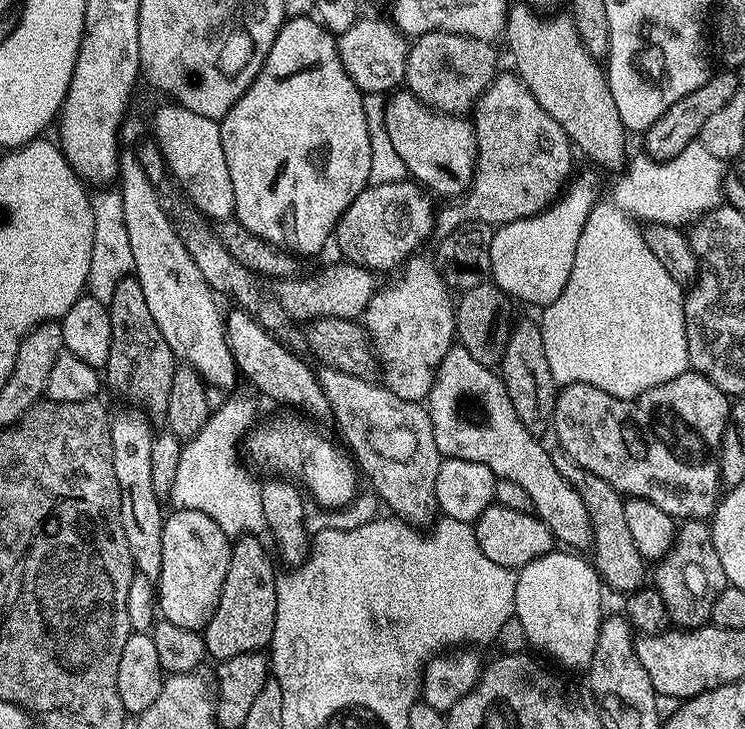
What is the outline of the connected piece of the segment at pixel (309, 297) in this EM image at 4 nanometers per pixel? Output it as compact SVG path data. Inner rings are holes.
M339 262L329 268L321 270L317 276L297 275L295 278L287 278L279 281L275 286L275 299L288 313L289 317L307 321L309 318L333 316L334 318L346 318L354 320L363 317L364 311L372 295L378 289L377 273L371 272L357 264ZM308 316L308 317L307 317Z

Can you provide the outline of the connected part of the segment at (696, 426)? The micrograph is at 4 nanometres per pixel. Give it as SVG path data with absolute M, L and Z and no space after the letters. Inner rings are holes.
M689 370L678 374L678 378L670 378L670 382L662 382L662 386L646 390L634 400L614 398L606 390L598 390L598 386L565 384L556 393L552 428L562 451L570 454L578 466L586 466L590 474L610 482L621 497L646 498L680 522L689 518L707 521L722 495L720 443L729 411L729 397L714 382Z

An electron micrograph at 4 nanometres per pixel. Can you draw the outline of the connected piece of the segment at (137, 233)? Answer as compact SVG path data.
M124 150L120 153L118 191L122 198L122 214L126 218L126 230L130 234L130 250L134 254L134 275L142 286L142 294L146 298L150 315L154 317L154 322L158 322L158 330L162 330L162 338L166 338L166 346L170 346L177 361L198 370L200 377L209 385L232 390L236 378L238 380L238 369L226 338L225 313L223 311L220 313L220 308L216 305L217 293L213 292L206 278L202 278L202 270L198 270L194 258L190 258L190 250L186 250L182 238L176 232L173 217L164 209L164 204L156 193L159 192L157 185L150 182L135 151Z

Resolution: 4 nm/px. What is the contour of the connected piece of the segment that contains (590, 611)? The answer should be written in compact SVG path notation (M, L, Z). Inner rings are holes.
M553 550L547 552L542 558L534 558L526 567L516 572L516 593L514 606L518 622L526 629L526 638L529 645L537 653L545 652L552 660L557 660L564 668L581 668L587 670L592 666L594 646L598 642L602 615L600 607L604 604L604 596L600 593L602 581L600 573L583 555L572 550Z

